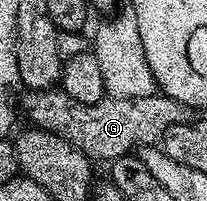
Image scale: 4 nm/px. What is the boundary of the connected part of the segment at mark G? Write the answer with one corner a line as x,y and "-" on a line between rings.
59,88
28,90
25,95
24,114
32,121
29,123
33,127
62,136
62,140
74,144
74,148
81,150
88,159
101,158
104,164
121,158
123,154
139,151
142,146
159,143
166,128
174,128
174,124
182,124
190,118
189,107
159,92
138,100
105,96
100,102
89,106
66,96

